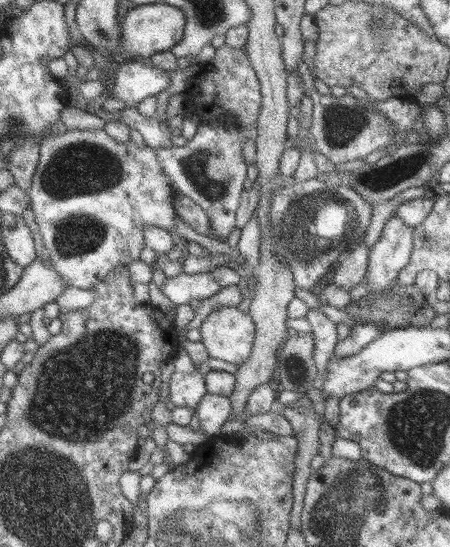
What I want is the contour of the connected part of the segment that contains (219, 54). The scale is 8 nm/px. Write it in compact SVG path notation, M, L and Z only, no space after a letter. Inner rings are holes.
M225 44L215 49L211 67L209 67L209 71L201 75L201 81L197 79L194 82L199 82L197 89L199 89L201 97L193 92L193 96L188 95L185 99L190 106L189 113L199 118L195 133L183 146L178 147L170 144L167 147L155 147L155 155L157 155L157 162L159 162L161 170L171 180L171 185L175 188L176 193L181 193L187 199L191 199L207 215L207 219L211 223L209 224L211 239L224 241L234 228L235 211L239 204L241 191L244 190L247 163L241 156L241 147L251 137L247 126L256 126L254 122L258 117L260 107L259 83L255 77L255 71L249 67L245 49L242 47L231 48ZM209 105L217 105L222 109L203 111L204 106L209 107Z

